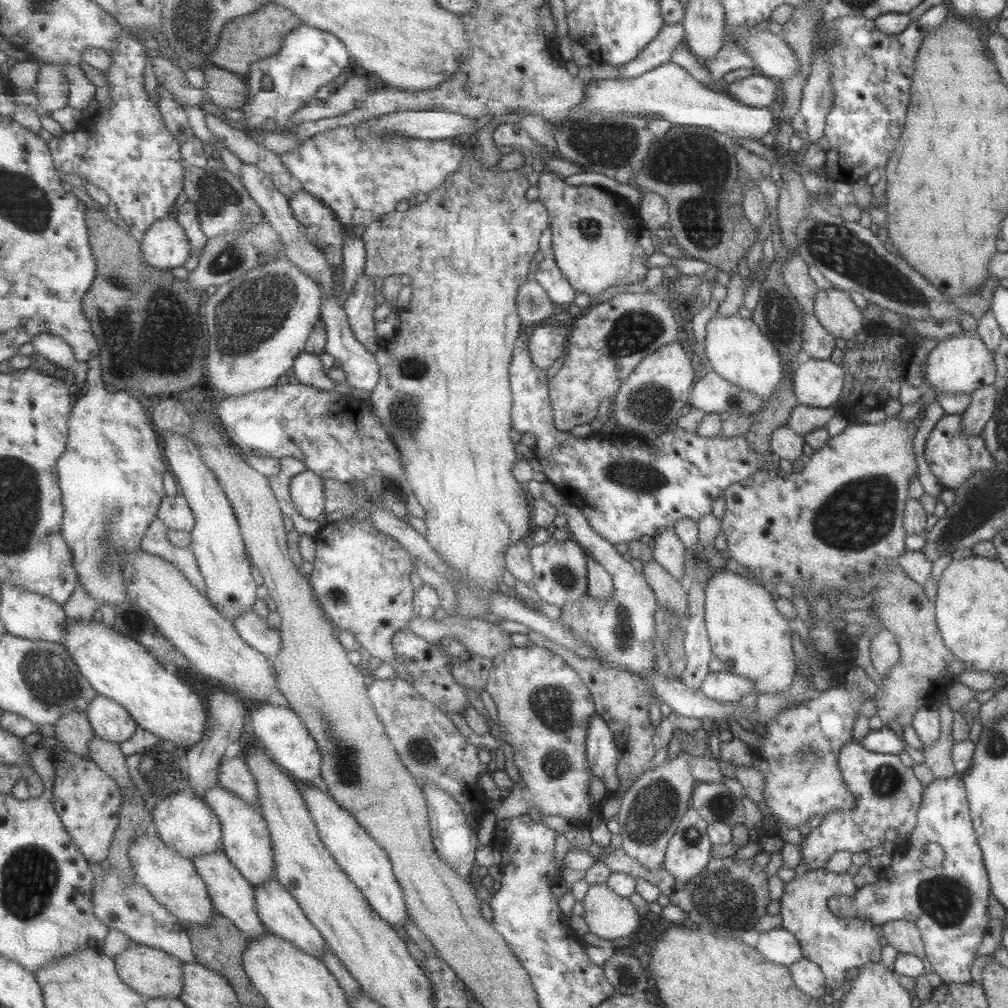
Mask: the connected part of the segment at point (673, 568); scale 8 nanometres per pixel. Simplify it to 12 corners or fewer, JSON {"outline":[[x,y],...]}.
{"outline":[[675,527],[654,537],[653,559],[685,582],[686,548]]}

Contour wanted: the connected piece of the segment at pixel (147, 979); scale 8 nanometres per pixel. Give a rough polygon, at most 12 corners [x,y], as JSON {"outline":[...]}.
{"outline":[[132,943],[115,957],[121,976],[152,998],[181,998],[185,960]]}

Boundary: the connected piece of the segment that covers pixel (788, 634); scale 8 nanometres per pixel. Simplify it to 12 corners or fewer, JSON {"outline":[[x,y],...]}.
{"outline":[[720,568],[711,652],[756,694],[790,691],[792,622],[757,580]]}

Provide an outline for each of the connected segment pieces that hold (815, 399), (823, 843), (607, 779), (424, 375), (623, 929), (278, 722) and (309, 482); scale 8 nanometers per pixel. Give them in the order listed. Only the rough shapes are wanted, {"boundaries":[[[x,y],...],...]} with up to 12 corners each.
{"boundaries":[[[809,357],[795,366],[799,404],[830,408],[842,394],[844,370]],[[859,742],[838,767],[854,808],[802,831],[800,864],[909,837],[925,788],[898,755]],[[597,713],[588,731],[588,764],[608,793],[620,787],[619,746]],[[476,150],[363,235],[414,298],[372,393],[458,615],[507,591],[537,169]],[[606,883],[589,885],[589,932],[607,942],[630,936],[640,915]],[[251,705],[250,726],[298,781],[324,784],[323,752],[291,706]],[[308,469],[292,480],[298,510],[312,520],[327,514],[327,479]]]}

